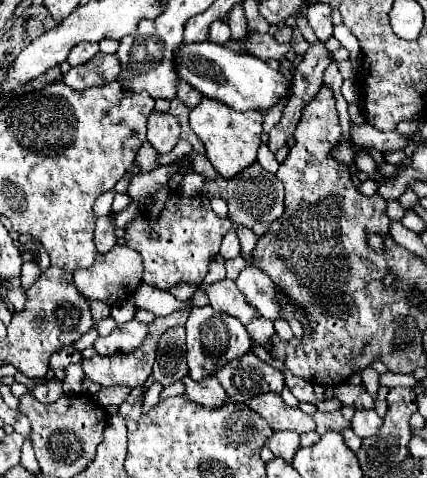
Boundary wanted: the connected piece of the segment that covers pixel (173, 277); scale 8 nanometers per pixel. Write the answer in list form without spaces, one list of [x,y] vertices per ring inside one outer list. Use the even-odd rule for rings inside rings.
[[[172,193],[166,201],[166,209],[162,215],[150,223],[148,215],[134,219],[126,229],[126,245],[132,247],[142,255],[144,261],[144,277],[142,281],[158,287],[158,289],[170,289],[180,283],[196,283],[200,285],[204,275],[208,273],[208,263],[214,255],[220,251],[222,237],[230,229],[228,219],[220,219],[212,207],[210,201],[204,195],[198,195],[194,199],[184,199],[178,193]],[[154,229],[158,233],[156,243],[150,243],[148,231]]]

